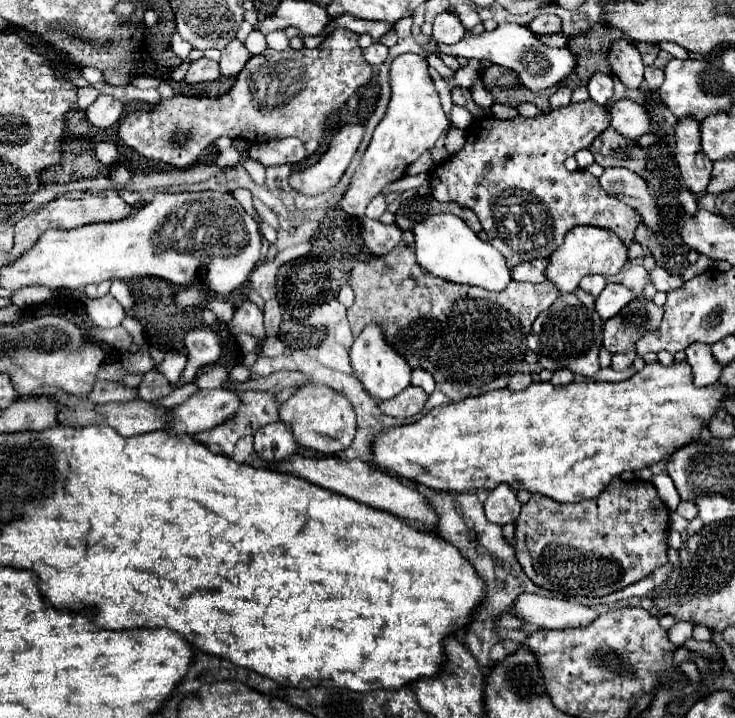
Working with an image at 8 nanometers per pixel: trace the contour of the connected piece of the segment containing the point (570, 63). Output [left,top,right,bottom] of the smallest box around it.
[437,24,577,92]

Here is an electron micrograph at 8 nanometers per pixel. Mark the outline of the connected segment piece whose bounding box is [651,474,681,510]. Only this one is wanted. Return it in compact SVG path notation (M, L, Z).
M659 474L659 476L653 476L651 482L655 484L655 488L657 488L657 492L659 492L659 498L665 502L665 506L667 506L669 510L675 510L681 498L679 498L679 494L677 494L677 488L675 488L673 480L671 480L667 474Z

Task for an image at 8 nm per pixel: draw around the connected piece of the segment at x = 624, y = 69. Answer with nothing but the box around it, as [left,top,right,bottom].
[609,40,643,88]

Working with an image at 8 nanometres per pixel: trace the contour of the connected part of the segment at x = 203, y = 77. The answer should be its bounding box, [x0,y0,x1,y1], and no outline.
[185,58,221,84]

